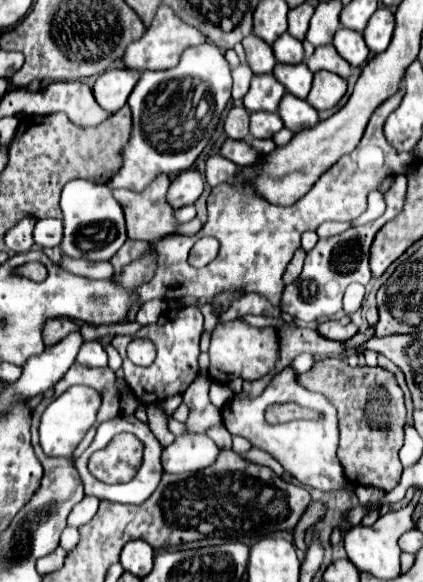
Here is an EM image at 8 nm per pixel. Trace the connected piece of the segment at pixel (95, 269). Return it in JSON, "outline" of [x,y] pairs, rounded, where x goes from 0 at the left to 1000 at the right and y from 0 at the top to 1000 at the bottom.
{"outline":[[[149,440],[144,447],[144,460],[182,471],[182,474],[201,474],[201,478],[262,478],[262,450],[215,450],[215,447],[173,447],[163,440]]]}

